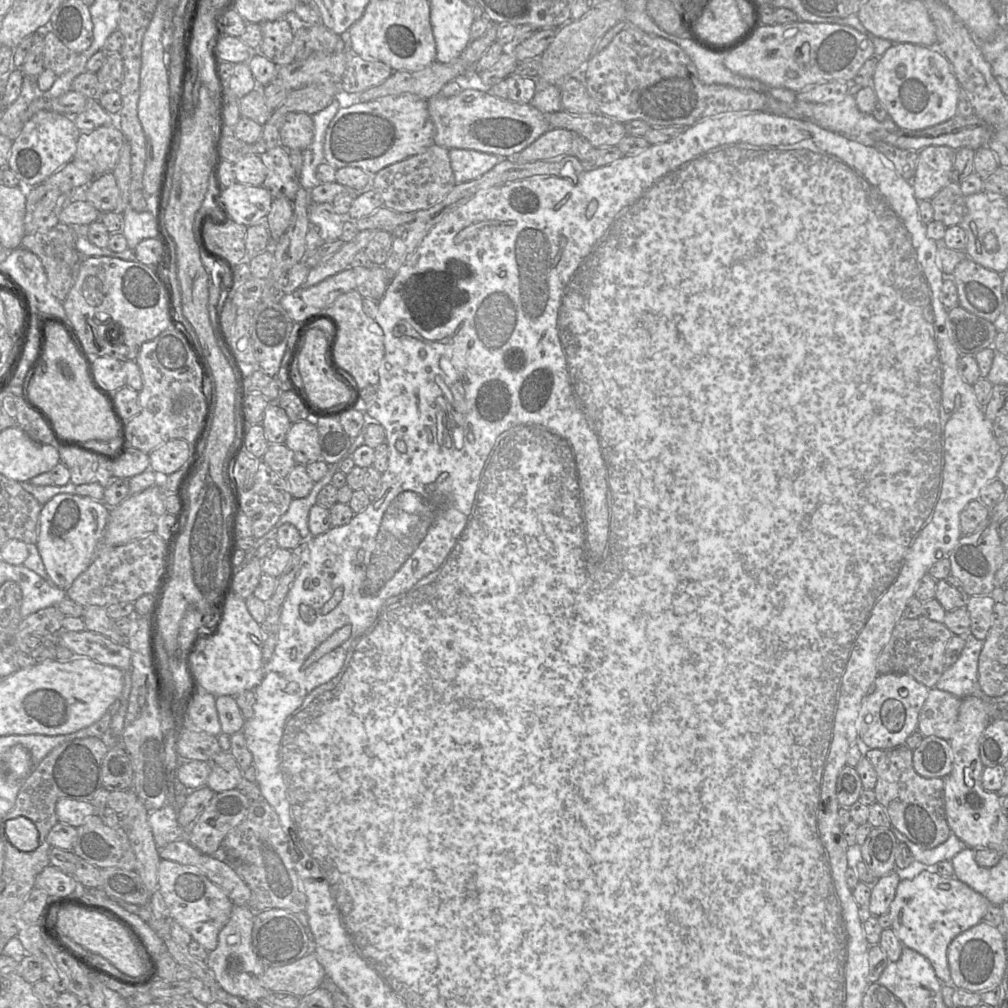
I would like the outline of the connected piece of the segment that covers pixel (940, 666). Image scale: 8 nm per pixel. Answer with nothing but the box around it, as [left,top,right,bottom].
[878,616,953,688]

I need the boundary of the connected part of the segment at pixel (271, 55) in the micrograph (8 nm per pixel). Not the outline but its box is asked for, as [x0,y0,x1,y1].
[258,18,295,66]

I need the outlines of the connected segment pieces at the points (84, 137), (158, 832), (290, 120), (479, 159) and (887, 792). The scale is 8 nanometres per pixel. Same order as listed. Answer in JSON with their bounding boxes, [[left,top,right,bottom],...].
[[71,123,124,177],[148,805,185,849],[280,113,314,151],[449,149,504,184],[865,745,951,849]]

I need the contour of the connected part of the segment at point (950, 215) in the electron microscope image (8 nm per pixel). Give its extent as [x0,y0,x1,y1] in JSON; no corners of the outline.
[931,181,966,227]

